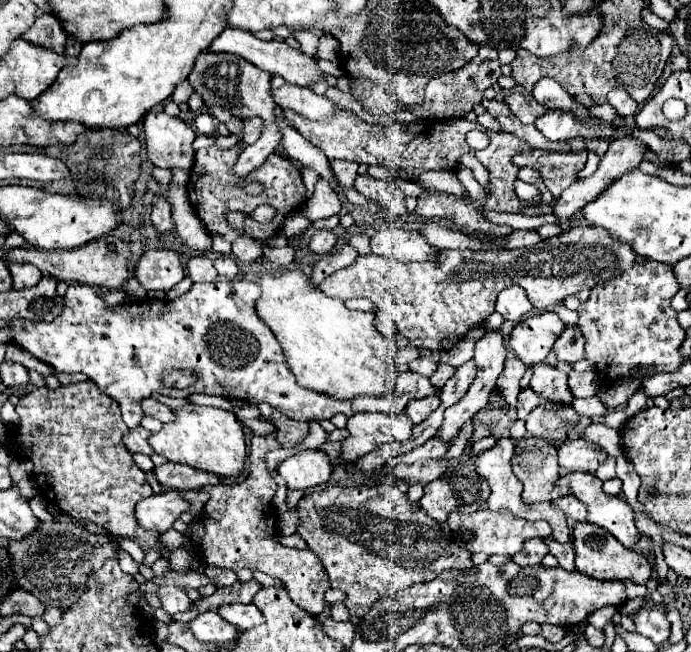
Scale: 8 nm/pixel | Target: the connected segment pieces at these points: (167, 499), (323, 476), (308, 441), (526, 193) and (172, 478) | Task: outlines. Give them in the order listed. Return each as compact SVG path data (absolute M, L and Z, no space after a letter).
M172 491L140 501L136 505L134 517L142 529L154 529L158 533L164 533L172 527L182 511L188 511L188 507L188 501Z
M300 451L280 463L278 475L286 481L288 489L310 489L328 481L332 465L322 451Z
M312 421L310 423L310 435L300 443L300 445L304 445L304 449L320 449L322 447L322 443L326 441L326 431L320 427L320 423L318 421Z
M516 181L514 183L514 191L516 191L516 195L518 197L522 197L522 201L528 201L528 203L540 203L540 191L534 187L534 185L530 185L530 183L524 183L524 181Z
M164 463L160 467L154 467L156 479L160 485L166 485L170 489L200 489L204 485L218 485L220 477L208 471L200 471L194 467L186 467L182 463Z

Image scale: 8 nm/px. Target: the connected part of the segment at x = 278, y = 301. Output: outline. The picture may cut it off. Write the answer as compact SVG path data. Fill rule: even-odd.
M282 269L282 271L276 271L276 273L260 273L258 275L258 281L256 281L262 289L262 295L260 299L256 301L256 313L260 315L260 319L264 323L268 323L268 327L272 329L272 333L276 333L276 339L280 339L280 347L284 349L284 355L288 359L288 365L290 365L290 371L296 375L296 381L302 385L302 387L308 387L308 389L318 389L320 393L326 393L326 395L332 395L336 399L344 399L344 397L356 397L356 395L382 395L382 393L388 393L394 389L394 381L396 381L396 365L390 357L394 345L382 335L376 331L374 327L374 313L364 313L364 311L352 311L344 305L344 301L340 299L332 299L328 297L326 293L322 293L318 287L314 287L310 283L310 275L306 275L304 271L300 269Z

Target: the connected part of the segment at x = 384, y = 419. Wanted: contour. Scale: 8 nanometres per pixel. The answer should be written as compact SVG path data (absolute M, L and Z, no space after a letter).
M356 413L348 419L346 429L350 435L342 441L342 455L348 457L348 461L356 461L384 443L406 441L412 433L412 421L406 413Z

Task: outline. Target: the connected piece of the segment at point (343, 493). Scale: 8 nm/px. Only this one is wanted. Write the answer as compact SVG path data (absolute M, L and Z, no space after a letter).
M358 485L358 487L330 487L318 493L304 495L298 501L298 535L306 541L308 549L322 561L330 585L346 593L344 605L350 615L364 617L372 603L382 597L390 597L400 589L406 589L414 583L432 581L446 569L468 569L470 553L460 549L452 541L452 529L446 523L438 523L428 517L418 503L410 503L408 497L396 485Z

